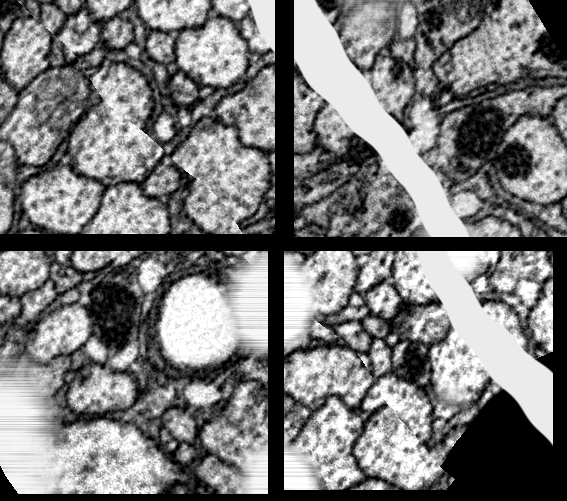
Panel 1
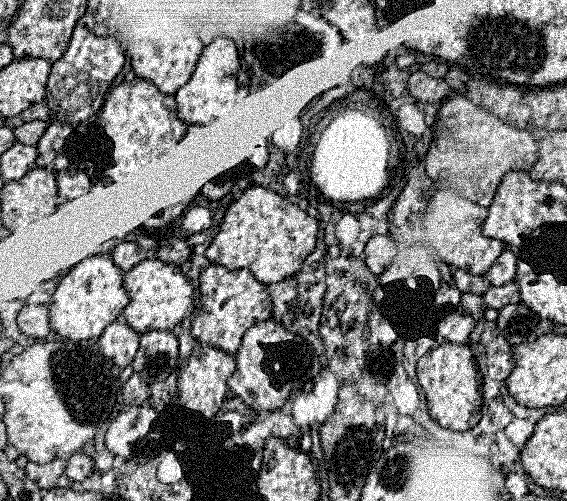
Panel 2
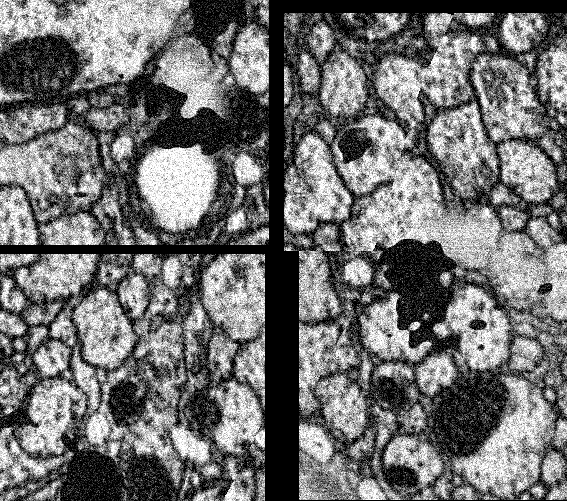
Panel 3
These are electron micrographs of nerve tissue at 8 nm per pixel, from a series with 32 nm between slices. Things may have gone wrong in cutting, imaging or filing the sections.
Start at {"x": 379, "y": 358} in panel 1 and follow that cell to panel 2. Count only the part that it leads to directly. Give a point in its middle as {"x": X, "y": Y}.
{"x": 496, "y": 298}

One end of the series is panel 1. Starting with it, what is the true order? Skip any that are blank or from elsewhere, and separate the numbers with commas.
1, 2, 3

